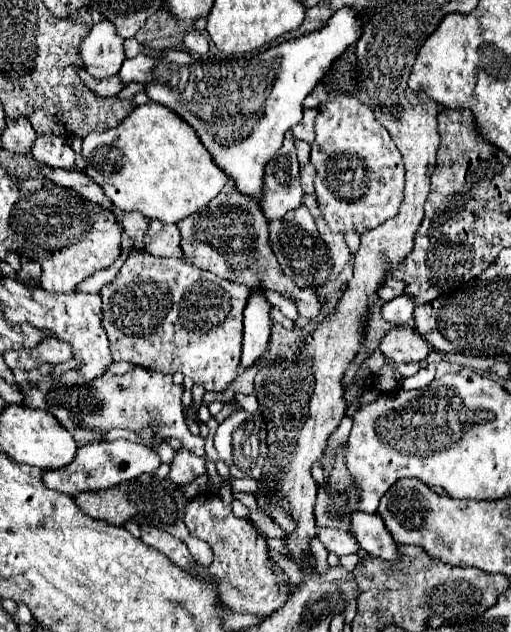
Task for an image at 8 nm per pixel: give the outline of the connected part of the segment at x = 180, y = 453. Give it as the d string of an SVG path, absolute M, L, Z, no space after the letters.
M176 449L174 461L170 465L170 479L176 485L186 485L192 483L196 477L206 475L206 461L204 457L196 457L192 455L188 449Z

